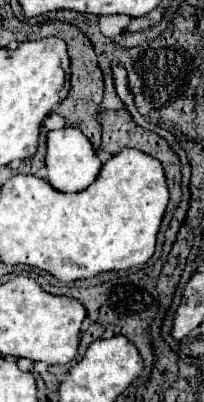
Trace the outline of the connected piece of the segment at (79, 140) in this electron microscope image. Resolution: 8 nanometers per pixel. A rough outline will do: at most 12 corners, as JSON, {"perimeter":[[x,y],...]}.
{"perimeter":[[79,129],[47,133],[45,181],[77,193],[101,161]]}

